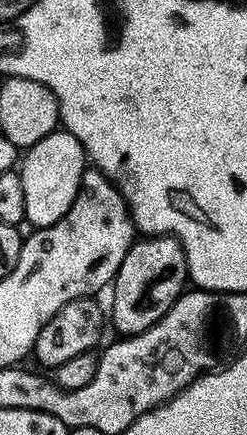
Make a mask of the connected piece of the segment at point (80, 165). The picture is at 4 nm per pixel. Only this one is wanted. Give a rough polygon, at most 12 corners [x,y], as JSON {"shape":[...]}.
{"shape":[[59,129],[20,159],[25,222],[60,221],[76,201],[86,150]]}

